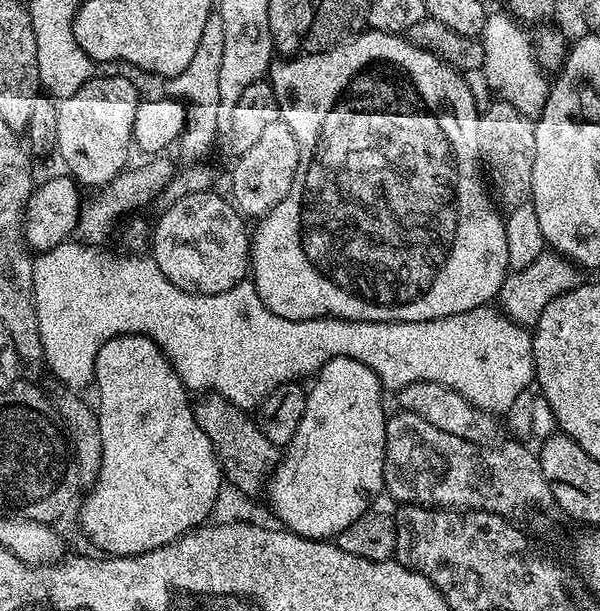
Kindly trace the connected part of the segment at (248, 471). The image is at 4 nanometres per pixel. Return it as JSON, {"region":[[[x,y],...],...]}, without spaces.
{"region":[[[206,394],[199,400],[202,401],[193,405],[194,417],[212,442],[225,483],[235,484],[246,496],[256,495],[261,488],[263,491],[268,484],[268,474],[278,466],[279,449],[264,438],[257,419],[247,409],[238,408],[217,394]]]}

